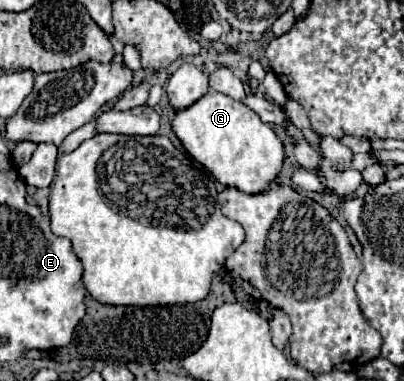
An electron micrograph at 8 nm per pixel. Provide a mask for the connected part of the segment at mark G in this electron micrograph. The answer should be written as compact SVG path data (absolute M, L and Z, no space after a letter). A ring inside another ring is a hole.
M207 92L193 106L177 112L171 124L185 150L223 186L235 186L245 194L259 194L265 192L283 170L285 148L271 124L261 122L249 106L231 96Z

